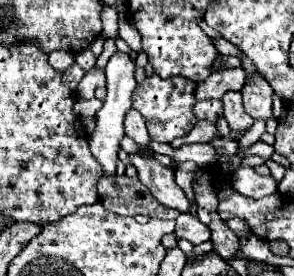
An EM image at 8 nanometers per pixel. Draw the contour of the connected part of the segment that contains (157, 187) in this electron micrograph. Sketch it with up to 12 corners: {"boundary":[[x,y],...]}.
{"boundary":[[130,155],[138,179],[170,209],[190,213],[174,169]]}

